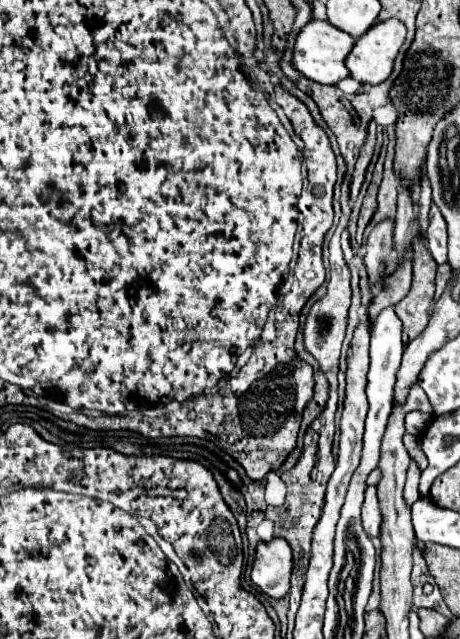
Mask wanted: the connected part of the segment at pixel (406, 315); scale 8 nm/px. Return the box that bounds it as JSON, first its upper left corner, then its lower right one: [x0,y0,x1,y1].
[394,235,436,345]

